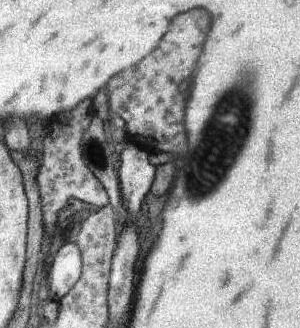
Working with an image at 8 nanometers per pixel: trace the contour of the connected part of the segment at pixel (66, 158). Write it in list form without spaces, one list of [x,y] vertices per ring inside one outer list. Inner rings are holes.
[[[86,100],[82,103],[82,110],[74,109],[68,114],[62,114],[59,120],[56,120],[50,127],[47,136],[44,138],[44,148],[42,154],[41,167],[37,172],[37,183],[41,188],[42,208],[45,209],[45,225],[47,230],[52,230],[56,224],[58,210],[70,200],[72,194],[78,194],[82,186],[86,186],[86,174],[92,176],[92,171],[84,164],[81,151],[81,140],[83,132],[89,127],[92,120],[92,110],[89,109],[92,104]]]

